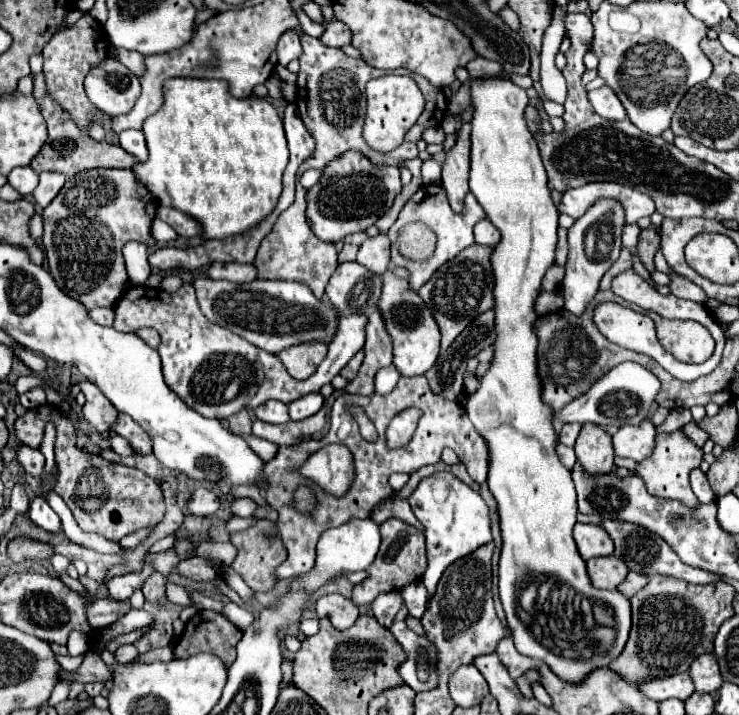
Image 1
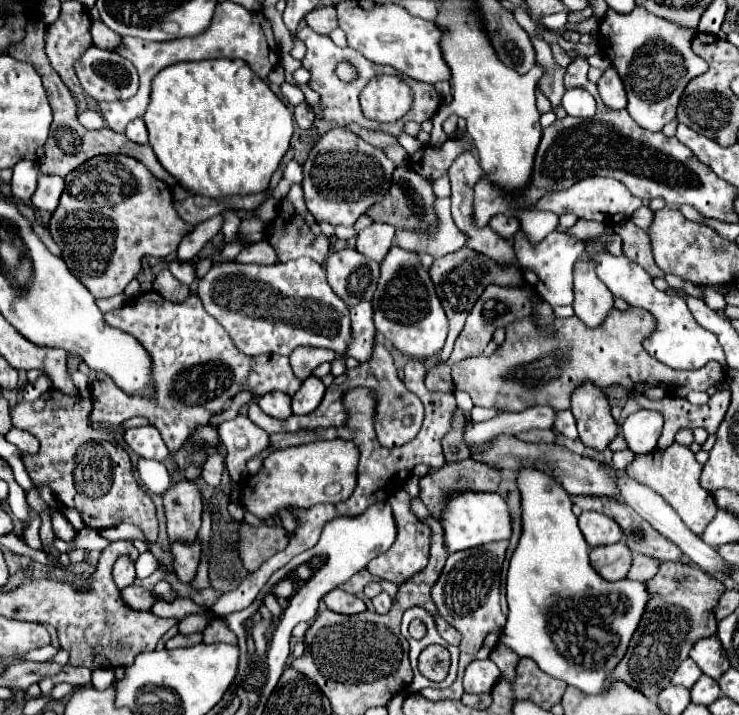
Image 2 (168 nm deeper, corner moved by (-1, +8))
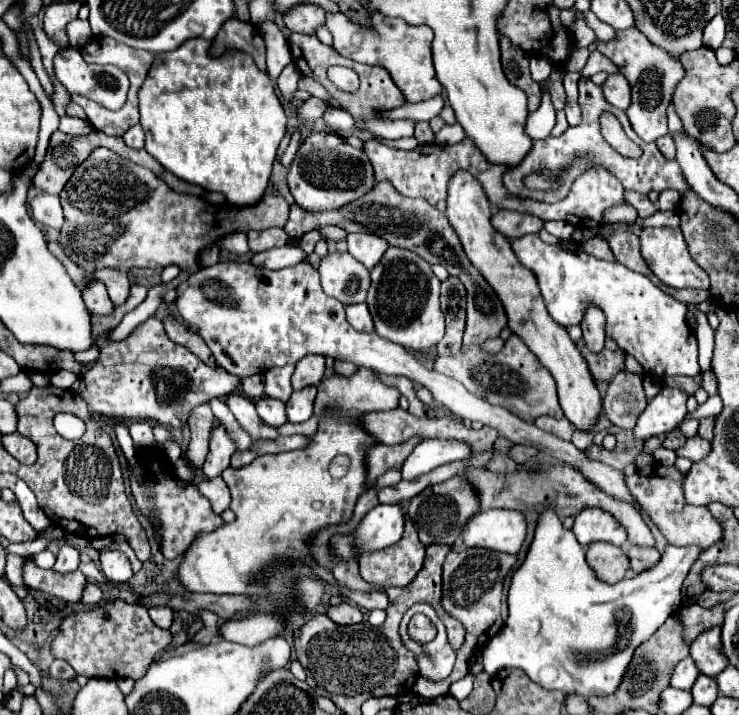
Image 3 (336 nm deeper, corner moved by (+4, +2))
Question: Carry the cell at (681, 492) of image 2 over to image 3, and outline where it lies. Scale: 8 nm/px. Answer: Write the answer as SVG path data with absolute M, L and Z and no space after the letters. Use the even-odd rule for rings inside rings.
M652 464L644 470L638 470L636 474L626 478L626 484L634 496L638 496L638 502L642 508L650 514L654 524L660 528L662 534L666 534L666 540L674 546L688 546L698 544L700 548L708 548L714 542L720 540L722 528L710 514L708 506L690 506L684 500L682 492L682 478L686 478L684 472L680 472L676 466L662 466Z

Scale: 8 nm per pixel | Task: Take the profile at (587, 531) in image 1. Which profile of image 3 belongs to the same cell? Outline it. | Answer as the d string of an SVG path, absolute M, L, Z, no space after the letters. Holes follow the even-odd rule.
M584 508L574 518L572 530L580 546L588 546L592 542L610 542L614 546L622 546L626 542L624 528L608 512L598 508Z

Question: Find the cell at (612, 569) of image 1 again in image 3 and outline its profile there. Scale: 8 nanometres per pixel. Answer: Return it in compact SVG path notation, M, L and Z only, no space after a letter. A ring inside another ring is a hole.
M606 542L590 544L586 552L586 562L594 570L594 574L598 574L598 580L608 584L620 582L630 568L628 556L622 552L622 548Z

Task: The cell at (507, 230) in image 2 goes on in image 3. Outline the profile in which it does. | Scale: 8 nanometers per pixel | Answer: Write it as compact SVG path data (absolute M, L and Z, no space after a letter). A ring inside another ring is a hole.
M498 210L492 216L492 226L502 236L514 240L514 238L520 238L520 236L526 236L526 234L540 232L544 222L536 216L518 214L518 212L510 212L510 210Z

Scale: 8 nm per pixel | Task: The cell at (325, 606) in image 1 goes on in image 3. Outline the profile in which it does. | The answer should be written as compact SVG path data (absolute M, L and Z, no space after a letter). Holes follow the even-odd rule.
M342 602L338 606L328 608L328 618L334 620L336 624L358 624L362 622L362 612L358 606Z

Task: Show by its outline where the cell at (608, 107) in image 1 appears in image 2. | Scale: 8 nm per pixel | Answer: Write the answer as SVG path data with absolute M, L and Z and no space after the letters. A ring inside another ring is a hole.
M613 66L603 72L597 86L599 86L599 94L601 94L601 100L605 102L605 106L609 106L613 110L621 110L627 106L623 82L621 82L621 78Z

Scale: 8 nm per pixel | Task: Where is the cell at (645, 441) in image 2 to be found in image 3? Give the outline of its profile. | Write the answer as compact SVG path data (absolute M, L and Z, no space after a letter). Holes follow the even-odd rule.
M662 388L640 414L632 436L636 442L646 442L648 438L674 430L686 416L686 394L678 388Z

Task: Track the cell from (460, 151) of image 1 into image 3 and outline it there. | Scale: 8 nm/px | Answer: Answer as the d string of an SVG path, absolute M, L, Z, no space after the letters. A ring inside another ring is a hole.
M454 172L448 184L446 204L448 204L446 216L450 220L450 226L458 234L466 256L470 258L474 268L478 268L478 272L486 276L486 282L494 288L494 292L502 300L504 310L508 314L508 328L522 338L522 342L530 348L530 352L534 352L538 360L554 376L558 384L558 398L564 416L572 422L576 430L592 432L602 412L602 398L594 384L594 378L590 376L588 364L578 352L576 344L570 340L566 328L550 320L542 294L538 292L538 282L534 274L528 268L522 268L522 264L518 264L518 258L510 248L510 240L500 236L492 228L490 224L492 208L490 208L490 200L486 200L486 194L482 192L482 184L474 180L474 176L470 176L468 172Z

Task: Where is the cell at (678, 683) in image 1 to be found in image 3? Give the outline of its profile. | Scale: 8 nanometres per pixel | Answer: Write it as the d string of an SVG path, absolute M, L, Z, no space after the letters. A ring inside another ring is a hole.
M688 656L678 662L678 666L672 672L670 686L680 688L680 690L690 690L694 686L694 680L698 678L698 668L694 666L694 660Z

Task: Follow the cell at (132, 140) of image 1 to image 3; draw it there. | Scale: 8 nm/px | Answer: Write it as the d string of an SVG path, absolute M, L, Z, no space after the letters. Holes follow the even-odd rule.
M140 124L132 126L124 136L124 142L130 146L130 148L144 148L144 130Z

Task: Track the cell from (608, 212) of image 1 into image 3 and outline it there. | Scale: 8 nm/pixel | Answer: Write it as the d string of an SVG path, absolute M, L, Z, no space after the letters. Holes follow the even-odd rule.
M586 308L586 318L582 318L582 338L592 352L600 352L604 348L606 338L606 316L598 312L598 308Z

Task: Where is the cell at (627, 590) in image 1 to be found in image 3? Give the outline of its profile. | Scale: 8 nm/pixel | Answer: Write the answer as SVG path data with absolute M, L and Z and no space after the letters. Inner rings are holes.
M630 546L628 548L628 558L630 558L630 572L632 574L642 574L642 572L646 572L652 566L658 564L660 552L656 548L636 548L636 546Z

